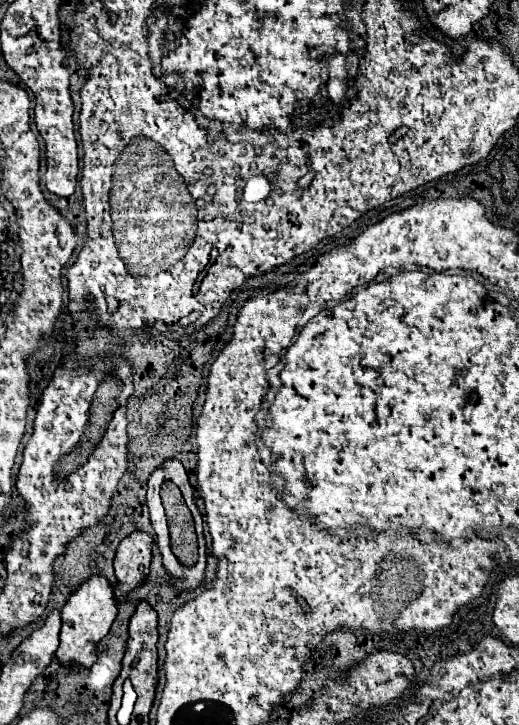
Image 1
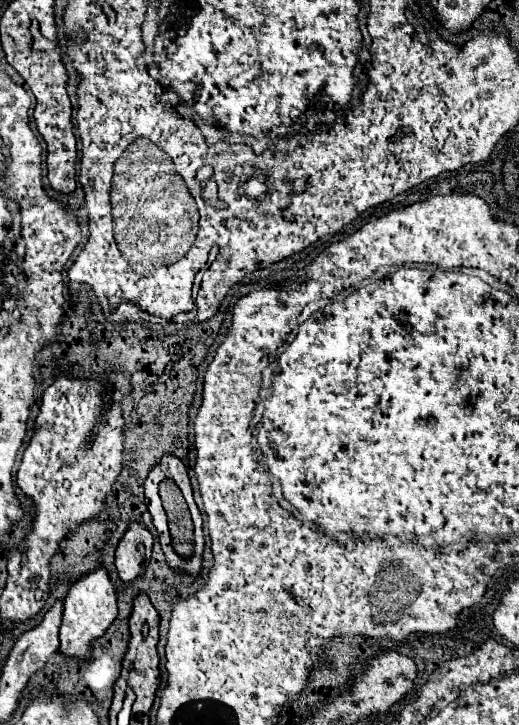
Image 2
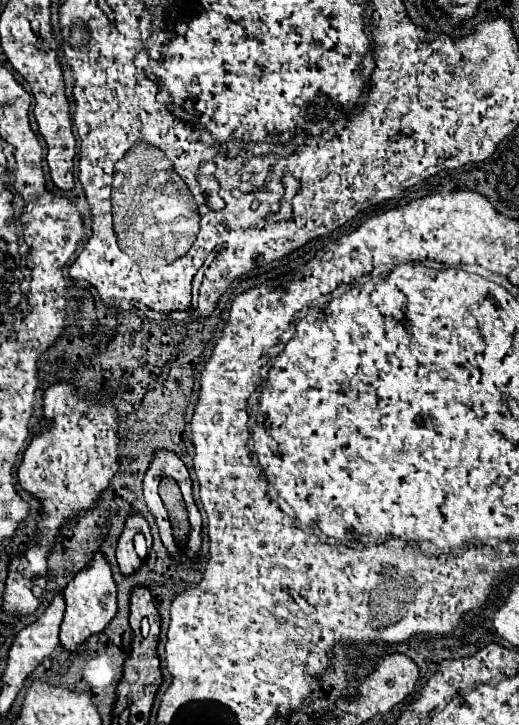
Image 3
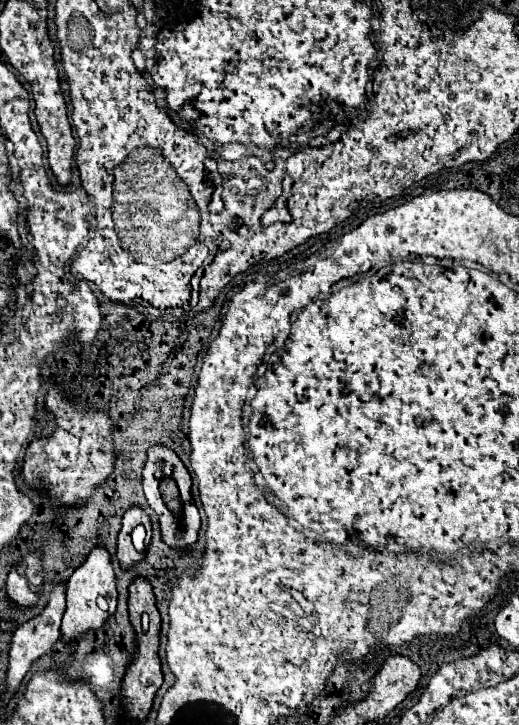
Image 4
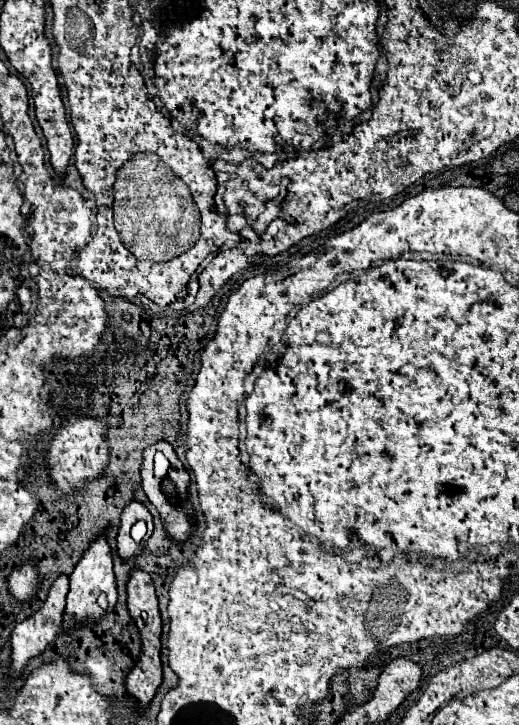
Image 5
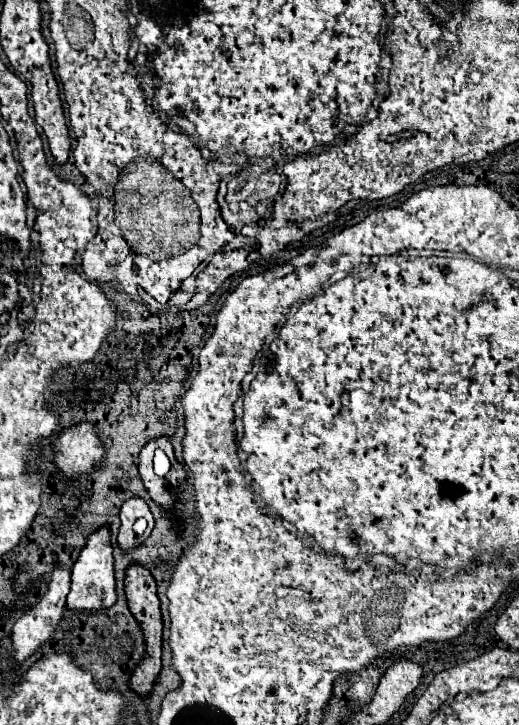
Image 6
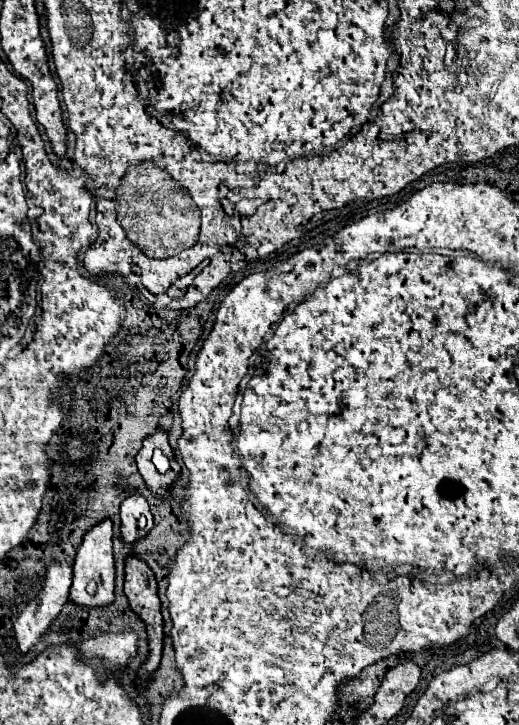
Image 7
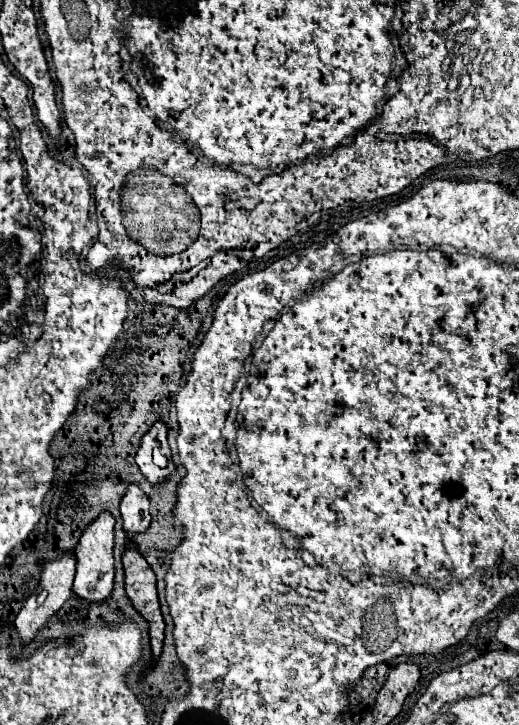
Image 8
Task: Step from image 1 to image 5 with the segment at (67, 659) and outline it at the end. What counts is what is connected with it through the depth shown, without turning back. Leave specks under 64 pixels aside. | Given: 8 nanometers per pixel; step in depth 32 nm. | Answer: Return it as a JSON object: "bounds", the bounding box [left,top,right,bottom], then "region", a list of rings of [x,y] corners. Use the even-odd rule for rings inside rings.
{"bounds":[64,536,118,626],"region":[[[96,536],[92,540],[90,548],[84,550],[84,556],[76,564],[74,572],[70,574],[70,592],[68,592],[68,604],[64,614],[64,626],[72,626],[74,622],[92,622],[98,620],[104,612],[110,612],[118,600],[116,594],[116,580],[112,570],[112,552],[108,546],[108,540],[104,536]]]}

